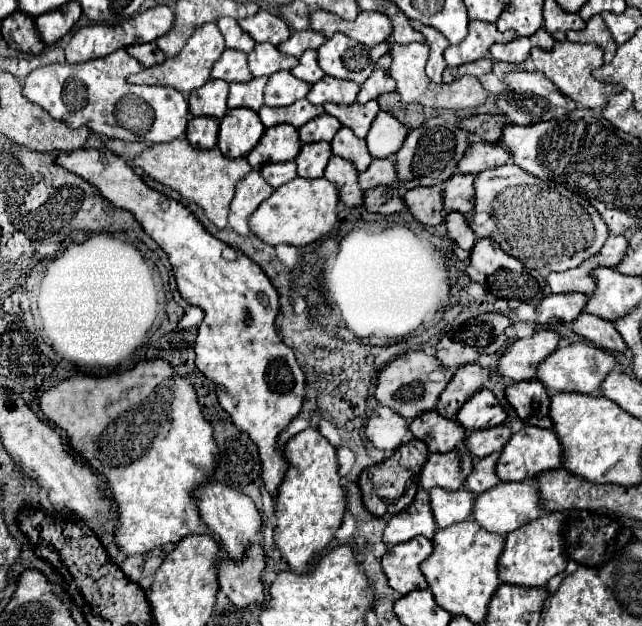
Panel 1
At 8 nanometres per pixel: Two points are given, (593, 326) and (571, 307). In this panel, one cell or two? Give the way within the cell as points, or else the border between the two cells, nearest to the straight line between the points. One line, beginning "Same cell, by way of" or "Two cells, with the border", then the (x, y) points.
Two cells, with the border (570, 324), (573, 321), (575, 321), (575, 319), (579, 315), (581, 315), (581, 313), (585, 312)

